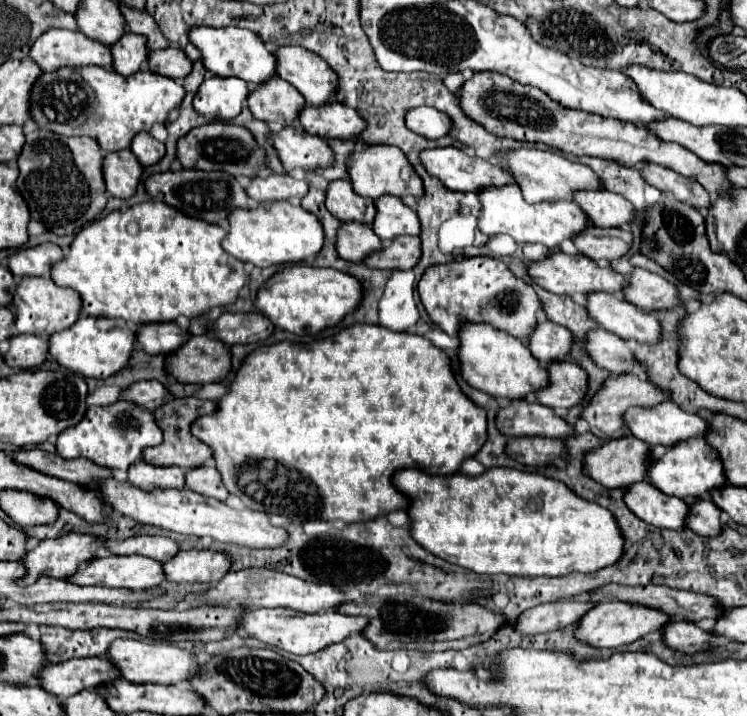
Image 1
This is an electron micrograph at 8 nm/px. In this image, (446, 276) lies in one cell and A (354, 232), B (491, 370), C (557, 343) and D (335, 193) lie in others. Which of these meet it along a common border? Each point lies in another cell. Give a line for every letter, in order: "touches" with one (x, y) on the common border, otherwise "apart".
A: apart
B: touches (493, 327)
C: touches (531, 330)
D: apart

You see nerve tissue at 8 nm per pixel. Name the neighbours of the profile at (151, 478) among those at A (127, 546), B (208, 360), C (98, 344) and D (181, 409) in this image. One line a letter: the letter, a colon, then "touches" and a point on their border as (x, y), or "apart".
A: apart
B: apart
C: apart
D: touches (162, 465)

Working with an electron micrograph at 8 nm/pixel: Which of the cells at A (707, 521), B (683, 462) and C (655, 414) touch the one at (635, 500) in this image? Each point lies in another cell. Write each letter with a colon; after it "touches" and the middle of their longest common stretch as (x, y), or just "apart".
A: touches (686, 513)
B: touches (665, 493)
C: apart

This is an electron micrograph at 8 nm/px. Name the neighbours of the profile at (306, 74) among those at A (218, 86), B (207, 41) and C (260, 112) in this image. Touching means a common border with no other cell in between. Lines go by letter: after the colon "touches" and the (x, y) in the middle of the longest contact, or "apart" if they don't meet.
A: apart
B: touches (276, 61)
C: touches (293, 87)

